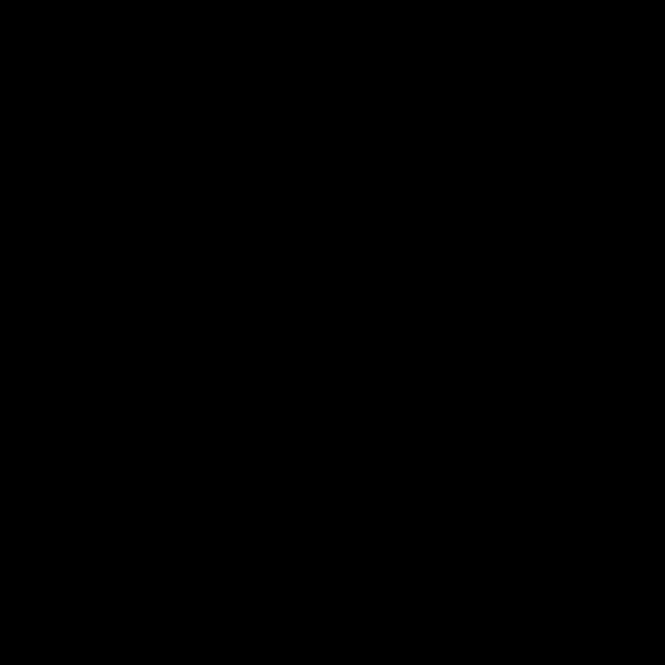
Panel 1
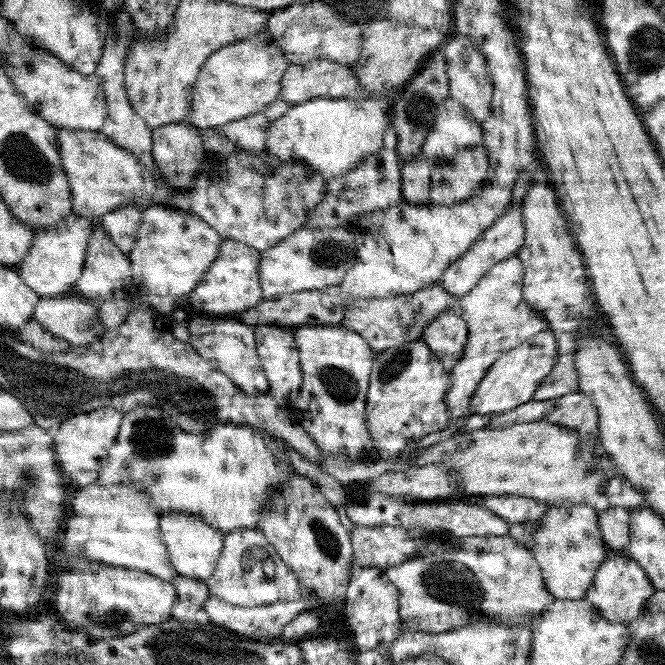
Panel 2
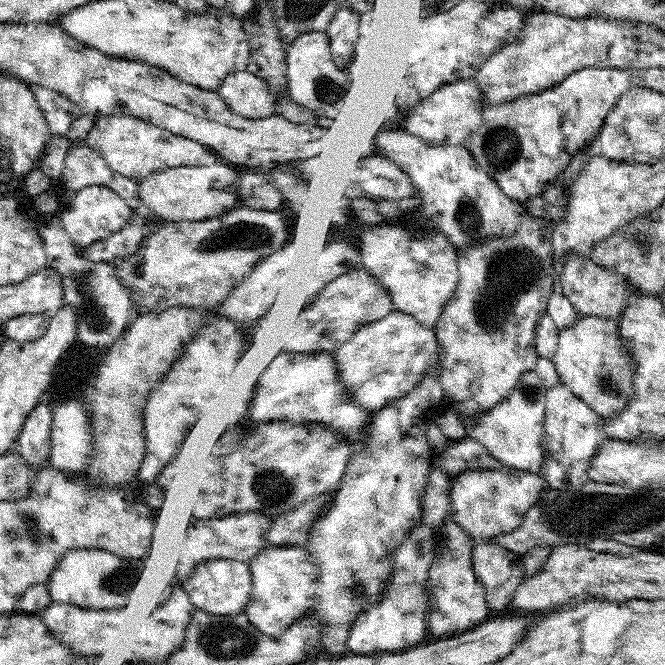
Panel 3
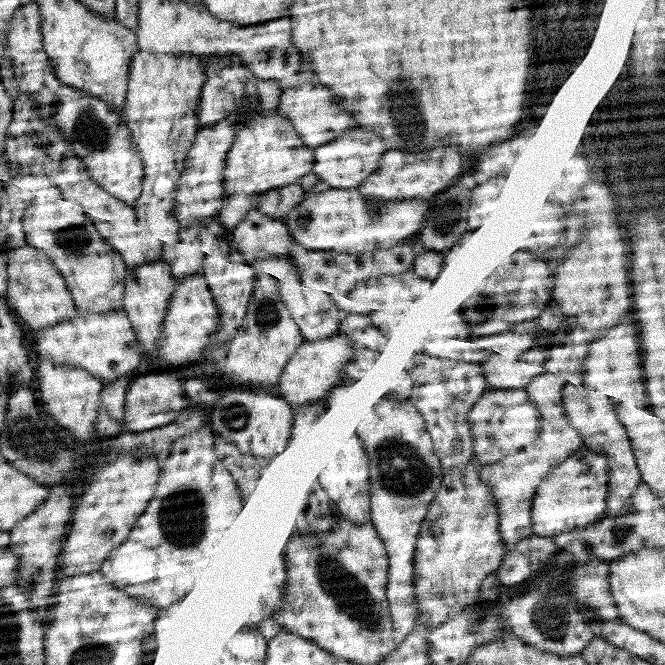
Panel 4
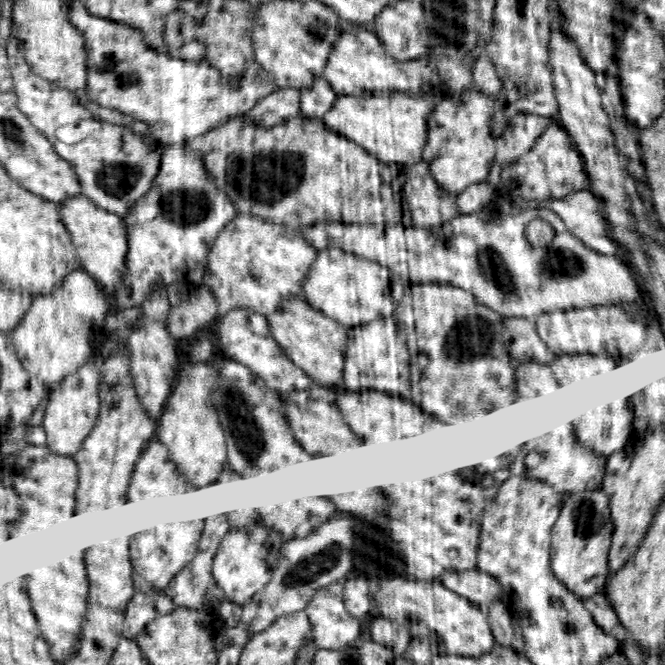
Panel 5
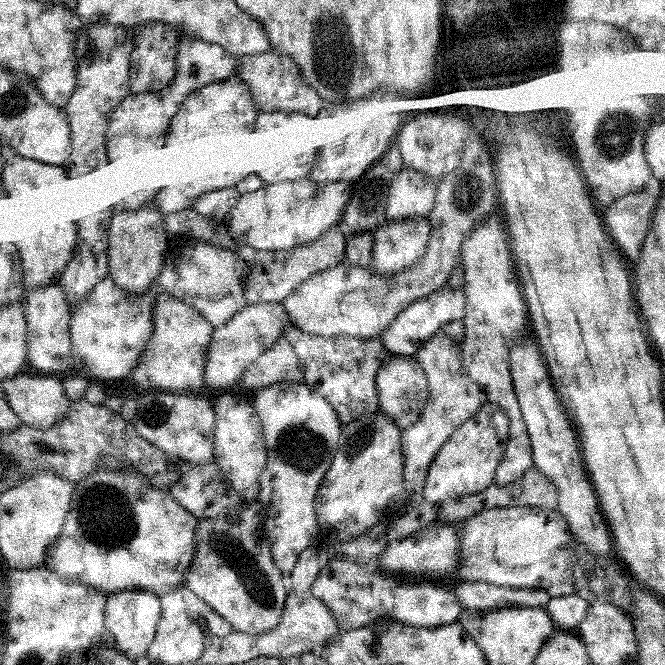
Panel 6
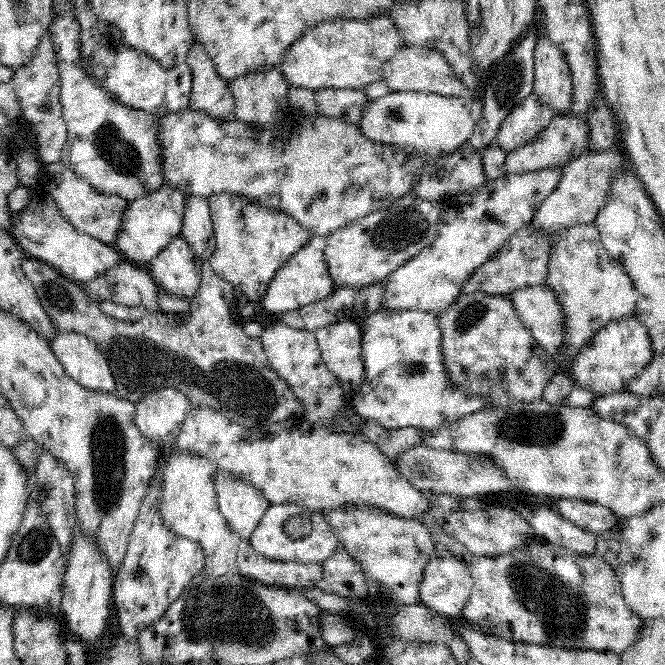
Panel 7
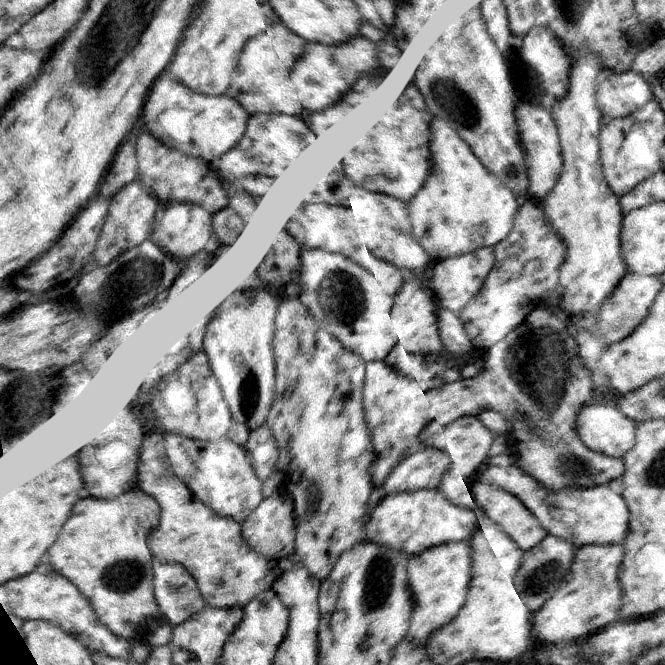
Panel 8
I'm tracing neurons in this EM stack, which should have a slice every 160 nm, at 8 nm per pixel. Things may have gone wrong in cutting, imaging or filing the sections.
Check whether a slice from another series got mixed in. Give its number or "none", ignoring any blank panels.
none

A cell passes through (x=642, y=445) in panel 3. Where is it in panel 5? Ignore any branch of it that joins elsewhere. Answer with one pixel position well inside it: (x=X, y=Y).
(x=404, y=33)

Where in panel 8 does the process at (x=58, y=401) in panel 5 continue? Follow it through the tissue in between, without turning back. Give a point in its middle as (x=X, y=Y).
(x=602, y=427)

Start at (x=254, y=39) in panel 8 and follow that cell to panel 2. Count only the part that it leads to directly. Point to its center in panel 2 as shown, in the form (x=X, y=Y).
(x=500, y=325)

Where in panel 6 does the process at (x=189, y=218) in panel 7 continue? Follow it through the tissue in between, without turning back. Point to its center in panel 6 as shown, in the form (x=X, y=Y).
(x=105, y=53)

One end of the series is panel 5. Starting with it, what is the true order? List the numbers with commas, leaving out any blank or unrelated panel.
5, 3, 8, 7, 2, 6, 4

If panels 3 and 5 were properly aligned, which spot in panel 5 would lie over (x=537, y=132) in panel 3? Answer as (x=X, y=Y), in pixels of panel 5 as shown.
(x=82, y=147)

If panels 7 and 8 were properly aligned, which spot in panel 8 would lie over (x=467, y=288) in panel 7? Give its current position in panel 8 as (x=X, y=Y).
(x=364, y=189)

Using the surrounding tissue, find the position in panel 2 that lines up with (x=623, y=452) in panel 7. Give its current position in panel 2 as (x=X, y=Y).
(x=534, y=443)

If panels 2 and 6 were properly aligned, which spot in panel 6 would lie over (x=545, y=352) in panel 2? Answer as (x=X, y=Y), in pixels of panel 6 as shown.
(x=510, y=427)

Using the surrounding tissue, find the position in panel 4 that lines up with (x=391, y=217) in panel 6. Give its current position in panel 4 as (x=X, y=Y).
(x=468, y=226)

